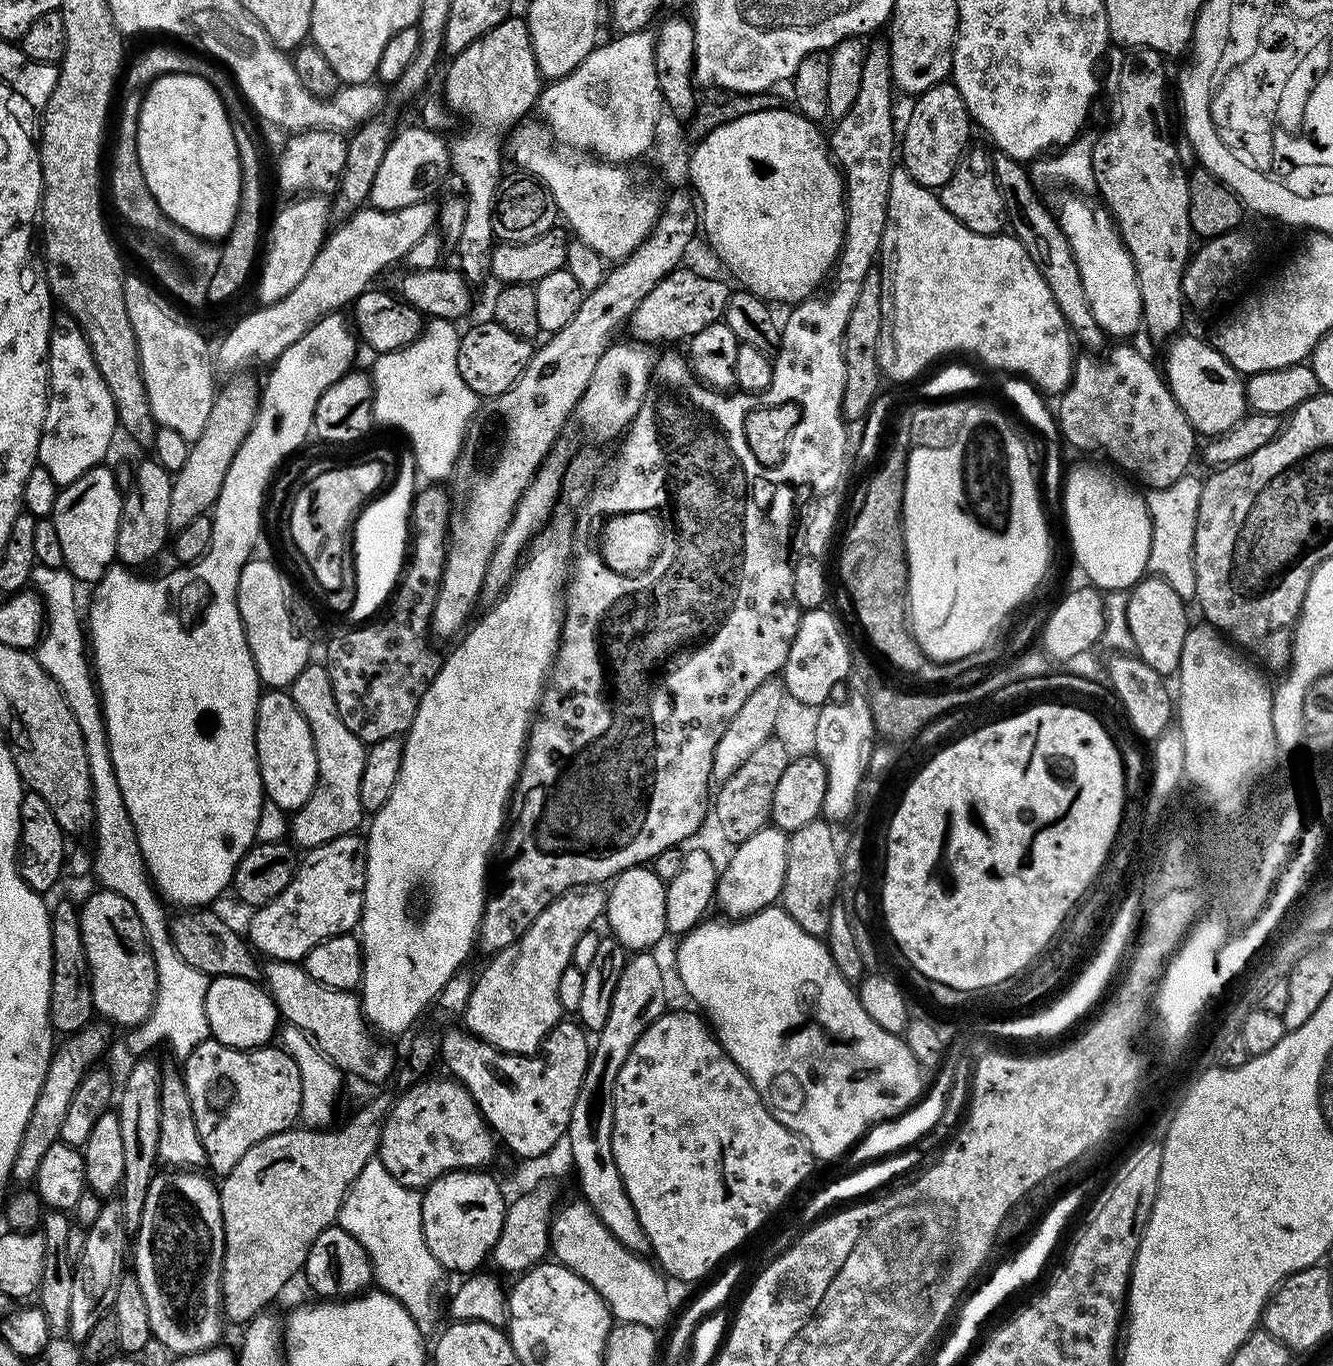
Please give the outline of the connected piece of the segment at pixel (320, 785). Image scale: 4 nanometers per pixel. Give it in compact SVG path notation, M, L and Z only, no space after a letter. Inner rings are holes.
M309 662L302 674L294 678L290 685L290 695L302 718L306 718L306 726L310 726L310 738L314 742L318 762L316 785L310 798L301 808L291 813L290 840L301 849L304 847L304 850L311 850L334 838L353 835L359 829L356 827L365 823L366 813L362 806L360 788L362 766L366 766L368 749L347 728L346 722L342 722L334 702L334 690L330 686L330 674L323 663Z

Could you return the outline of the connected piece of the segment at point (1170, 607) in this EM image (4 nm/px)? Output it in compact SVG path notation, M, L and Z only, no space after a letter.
M1151 574L1145 575L1127 593L1126 622L1130 626L1135 655L1163 678L1168 678L1171 672L1172 675L1179 673L1182 646L1190 627L1188 608L1180 596L1183 595L1177 588Z

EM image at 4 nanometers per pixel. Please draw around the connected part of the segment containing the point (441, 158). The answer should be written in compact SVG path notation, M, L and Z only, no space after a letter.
M419 126L420 128L404 128L395 133L386 150L386 158L382 158L382 166L378 166L378 174L374 178L374 186L368 195L368 204L374 208L380 208L384 212L398 210L402 206L422 204L429 199L428 196L444 180L444 175L450 172L450 157L448 144L438 133L432 132L431 127Z

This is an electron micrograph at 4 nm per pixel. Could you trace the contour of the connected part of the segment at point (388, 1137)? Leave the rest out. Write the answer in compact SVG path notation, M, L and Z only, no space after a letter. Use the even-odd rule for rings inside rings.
M421 1079L409 1092L400 1096L400 1101L393 1103L388 1110L388 1117L384 1119L378 1159L395 1180L400 1180L402 1186L423 1190L429 1184L442 1178L447 1172L462 1172L465 1170L480 1170L492 1160L492 1155L498 1149L498 1140L491 1128L484 1121L480 1108L474 1098L465 1090L463 1084L455 1079L428 1080Z

